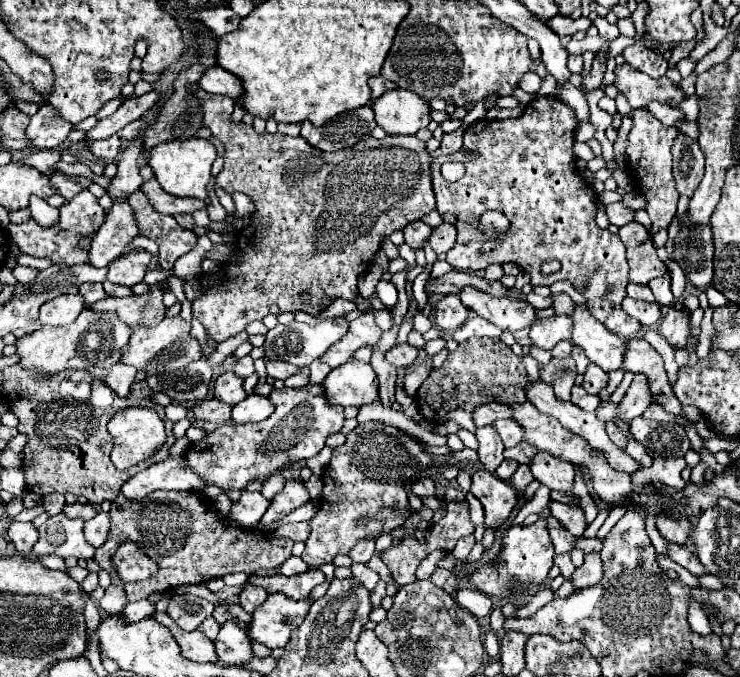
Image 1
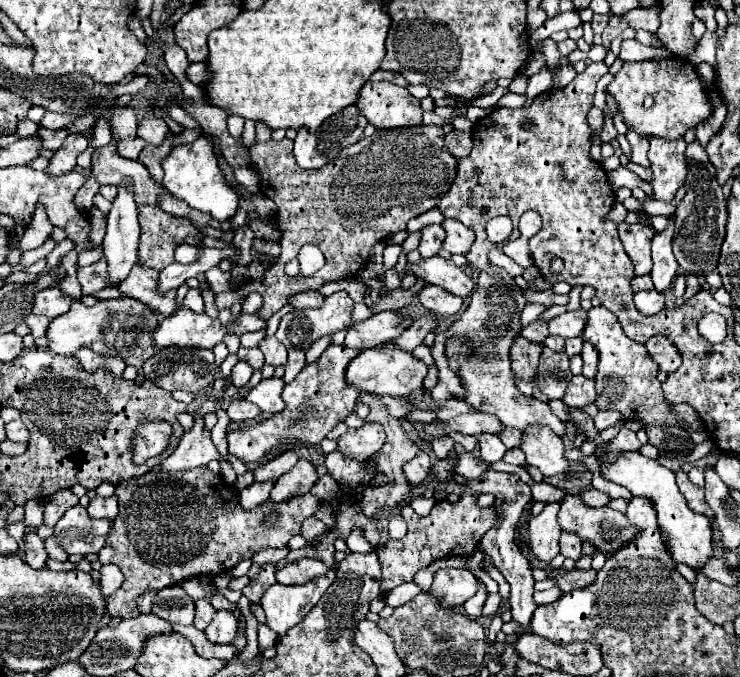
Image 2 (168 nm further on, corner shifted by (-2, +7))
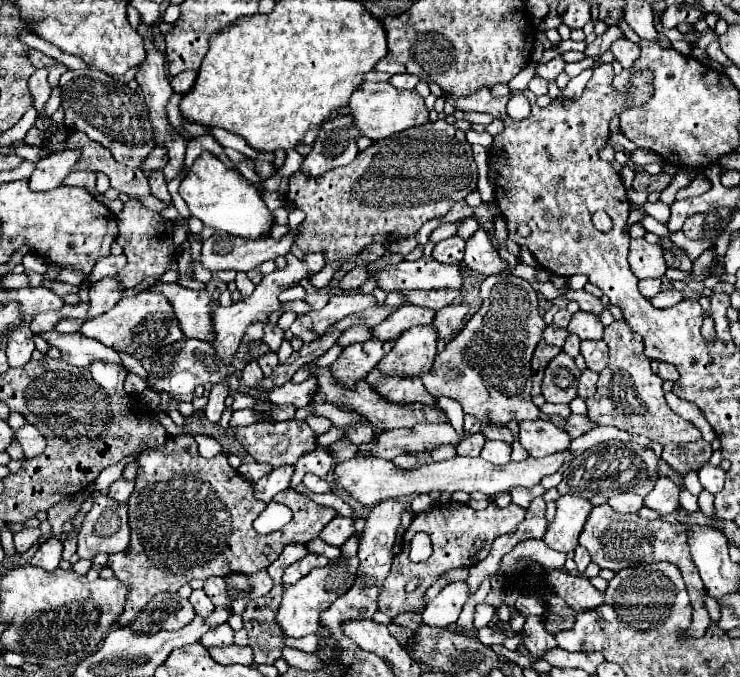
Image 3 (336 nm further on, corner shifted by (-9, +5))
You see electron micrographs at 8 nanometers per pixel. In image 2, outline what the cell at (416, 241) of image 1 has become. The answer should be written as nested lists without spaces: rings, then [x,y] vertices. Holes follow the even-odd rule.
[[[437,224],[433,226],[427,226],[421,230],[423,236],[421,236],[421,244],[419,244],[419,252],[423,258],[431,258],[431,256],[437,256],[441,246],[443,246],[443,240],[445,240],[445,230]]]

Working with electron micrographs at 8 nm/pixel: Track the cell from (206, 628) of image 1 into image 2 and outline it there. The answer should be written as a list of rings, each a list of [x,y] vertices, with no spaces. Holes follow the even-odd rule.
[[[207,598],[203,600],[195,600],[195,628],[205,630],[207,624],[211,622],[211,616],[215,614],[215,608],[211,606],[211,602]]]

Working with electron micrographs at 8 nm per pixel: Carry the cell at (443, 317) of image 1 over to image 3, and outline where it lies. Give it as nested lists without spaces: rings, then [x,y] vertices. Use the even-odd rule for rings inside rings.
[[[410,290],[404,292],[404,296],[414,306],[440,310],[444,306],[454,304],[460,298],[460,290]]]

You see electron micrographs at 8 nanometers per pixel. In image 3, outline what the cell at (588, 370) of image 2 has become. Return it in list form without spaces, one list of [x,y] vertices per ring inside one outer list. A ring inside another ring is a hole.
[[[584,340],[580,346],[580,354],[584,356],[590,370],[600,372],[608,362],[608,350],[604,340]]]

